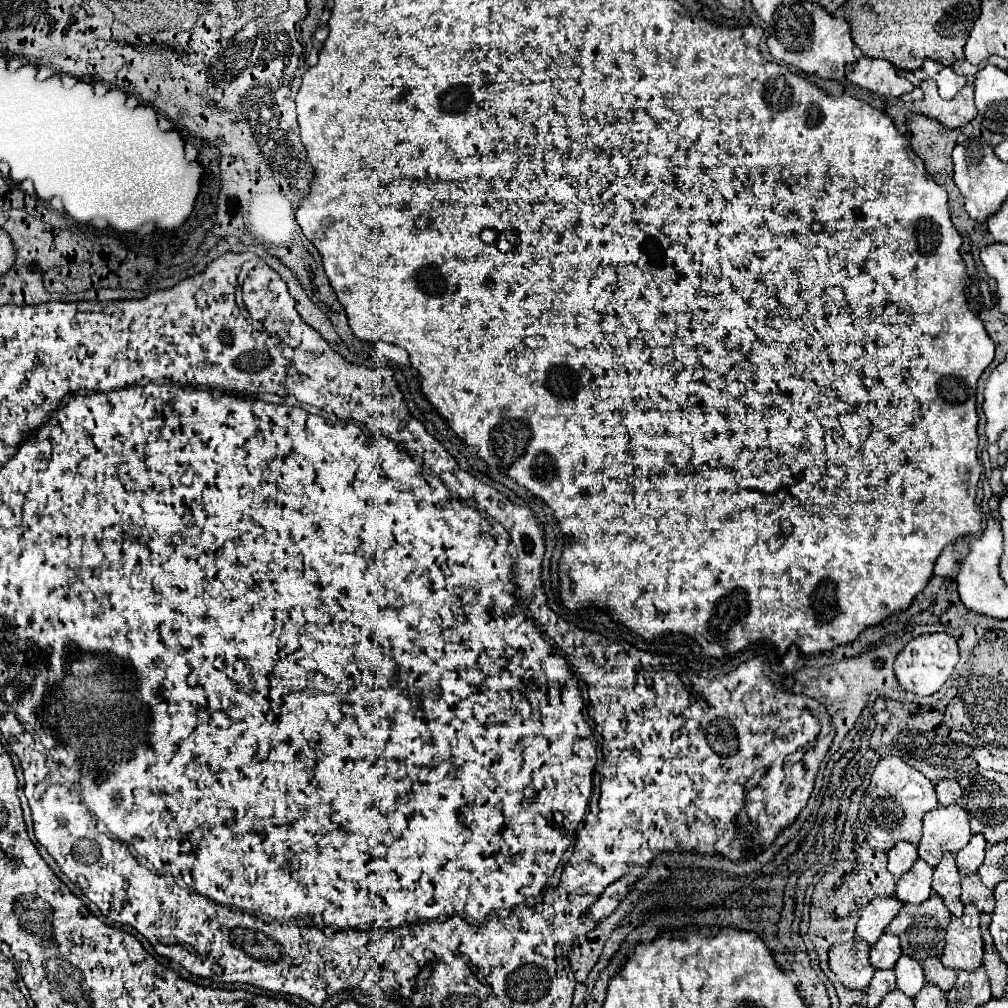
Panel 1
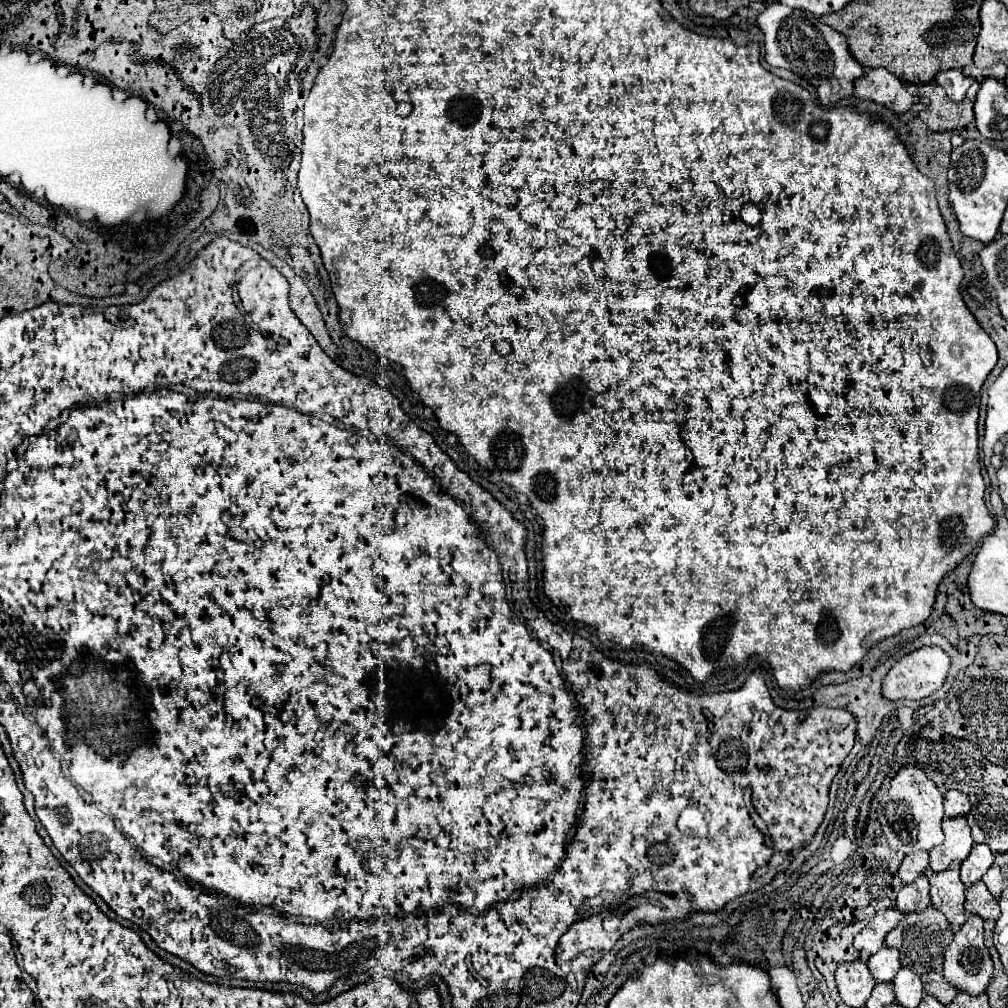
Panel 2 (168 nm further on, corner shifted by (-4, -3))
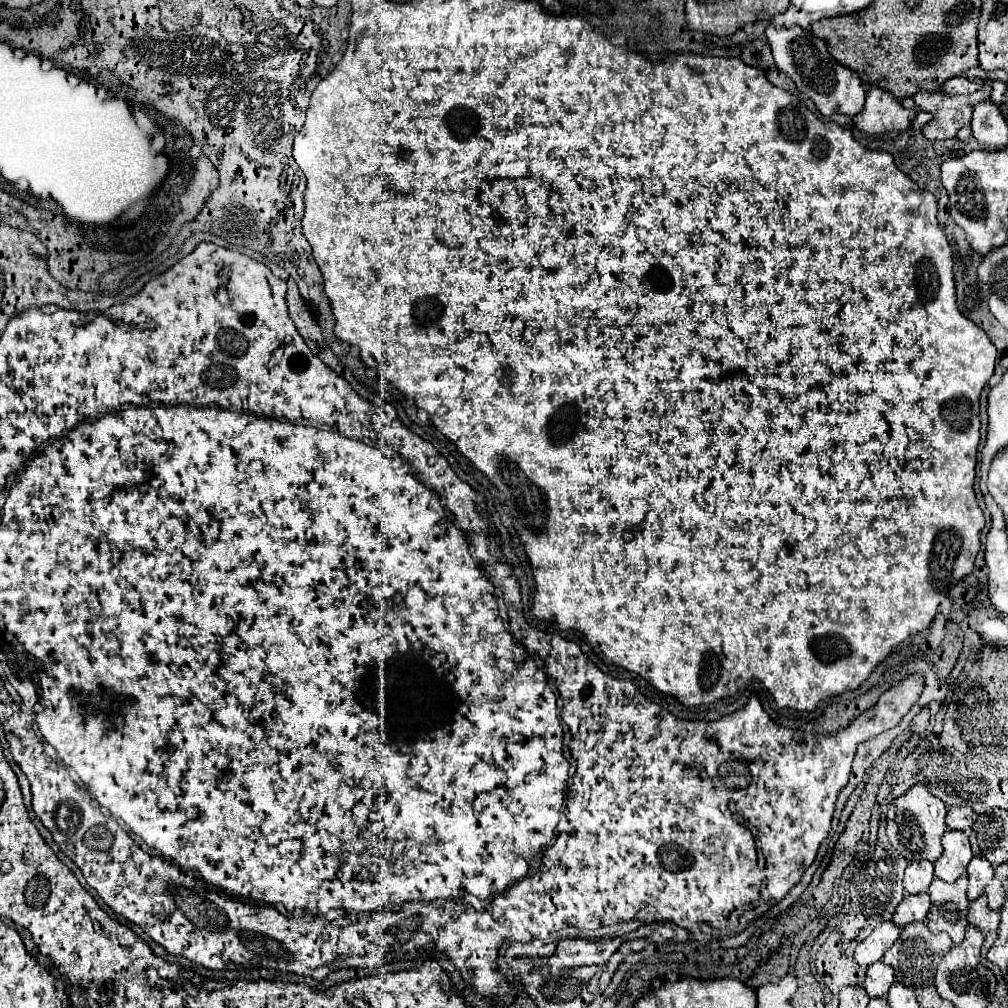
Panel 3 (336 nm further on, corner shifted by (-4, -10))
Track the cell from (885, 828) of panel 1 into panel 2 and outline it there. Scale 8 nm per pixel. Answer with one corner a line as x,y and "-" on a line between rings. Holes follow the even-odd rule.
901,767
875,811
889,847
903,855
913,851
931,851
943,843
943,795
919,767

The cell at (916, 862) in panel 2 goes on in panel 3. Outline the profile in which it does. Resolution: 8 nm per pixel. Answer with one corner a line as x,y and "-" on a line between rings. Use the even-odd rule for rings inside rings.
917,860
907,866
903,886
909,894
919,894
927,890
931,880
933,880
933,864
929,860

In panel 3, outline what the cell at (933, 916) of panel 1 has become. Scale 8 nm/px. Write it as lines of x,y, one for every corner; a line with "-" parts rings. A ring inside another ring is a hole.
911,922
911,924
903,926
899,940
885,952
883,962
895,968
897,982
903,982
905,986
911,986
911,988
931,986
935,982
935,970
951,946
953,946
953,942
947,934
943,934
943,932
933,934
925,922

